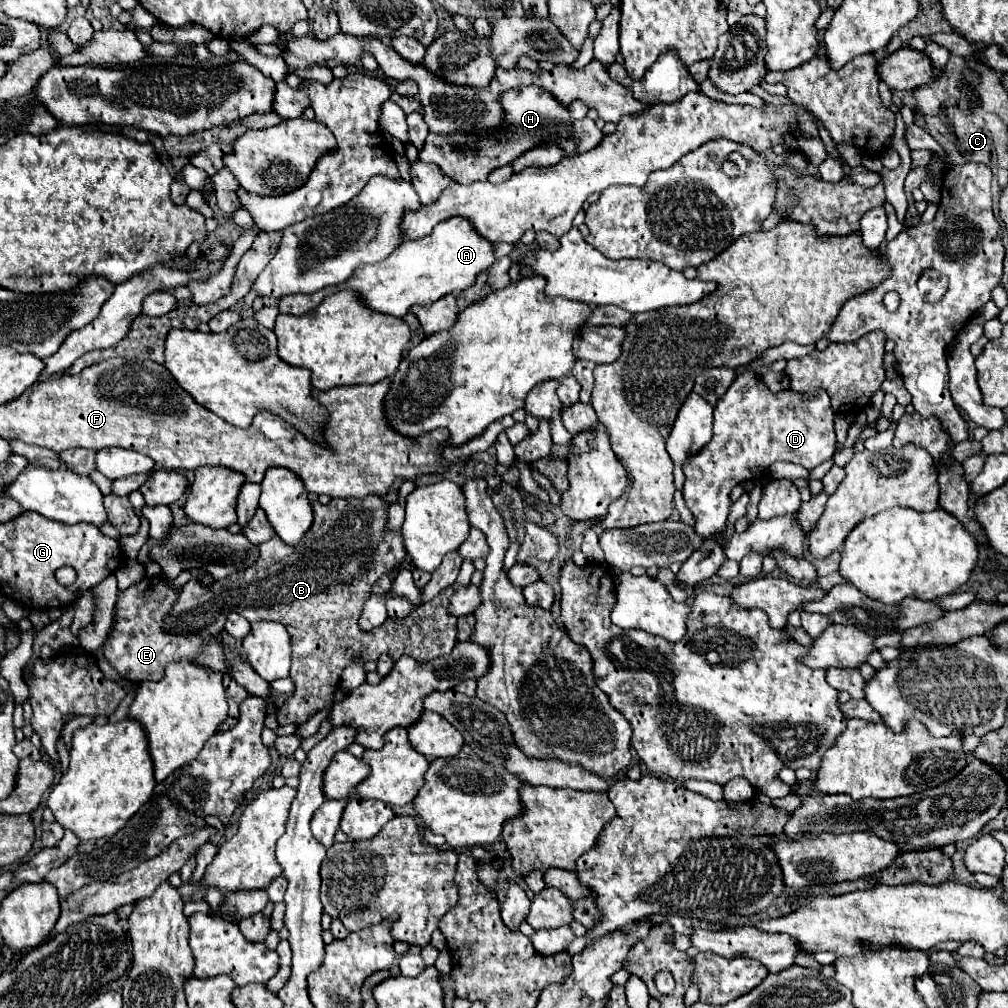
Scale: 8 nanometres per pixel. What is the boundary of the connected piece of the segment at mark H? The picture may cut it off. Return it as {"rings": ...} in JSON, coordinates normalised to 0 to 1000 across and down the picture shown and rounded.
{"rings":[[[522,85],[514,89],[506,89],[498,93],[498,105],[502,109],[502,125],[500,133],[490,135],[476,135],[476,133],[425,133],[421,149],[417,151],[417,159],[435,163],[450,181],[456,183],[468,183],[468,181],[480,181],[484,179],[484,173],[496,165],[508,163],[516,153],[522,149],[552,141],[562,155],[569,155],[581,149],[587,149],[593,145],[591,141],[597,139],[597,131],[591,127],[587,117],[571,119],[565,115],[565,111],[552,101],[544,91],[540,91],[534,85]]]}

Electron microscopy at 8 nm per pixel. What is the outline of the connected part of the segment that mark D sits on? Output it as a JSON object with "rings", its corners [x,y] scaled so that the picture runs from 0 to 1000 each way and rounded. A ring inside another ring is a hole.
{"rings":[[[732,371],[708,405],[706,437],[679,460],[681,478],[677,490],[690,514],[690,528],[696,532],[716,528],[724,508],[726,484],[758,472],[764,460],[778,456],[806,466],[825,454],[827,448],[827,407],[819,387],[810,391],[790,391],[786,387],[766,391],[752,371]]]}

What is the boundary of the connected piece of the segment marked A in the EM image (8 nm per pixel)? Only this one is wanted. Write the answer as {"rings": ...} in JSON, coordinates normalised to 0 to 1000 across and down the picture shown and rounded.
{"rings":[[[444,216],[423,236],[403,238],[383,258],[357,264],[345,280],[327,288],[349,286],[369,308],[399,315],[409,302],[427,302],[442,292],[452,294],[454,290],[464,288],[472,280],[472,274],[484,268],[490,260],[490,242],[472,232],[464,216]]]}

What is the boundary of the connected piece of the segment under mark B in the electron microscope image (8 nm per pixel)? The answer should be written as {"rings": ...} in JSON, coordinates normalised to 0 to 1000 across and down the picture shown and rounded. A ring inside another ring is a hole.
{"rings":[[[375,492],[365,494],[333,494],[325,502],[319,502],[317,498],[312,498],[312,520],[302,530],[298,540],[286,542],[278,534],[270,534],[268,538],[258,540],[258,554],[244,565],[234,567],[218,577],[212,577],[210,581],[198,581],[194,575],[185,577],[181,583],[181,589],[173,597],[167,613],[163,615],[163,627],[177,629],[177,631],[216,631],[220,627],[220,621],[228,607],[236,607],[248,617],[256,615],[274,615],[284,621],[288,633],[290,633],[290,663],[288,673],[294,677],[294,685],[288,694],[280,698],[276,704],[276,716],[282,718],[300,718],[308,710],[312,710],[321,700],[329,698],[331,685],[335,683],[339,665],[349,657],[351,651],[359,649],[363,655],[375,655],[377,649],[389,651],[389,655],[395,655],[397,651],[405,649],[415,657],[427,657],[435,651],[444,649],[452,635],[454,613],[446,609],[446,593],[450,589],[450,583],[444,581],[425,599],[411,605],[401,615],[385,613],[379,621],[371,623],[369,629],[363,629],[355,623],[355,611],[361,601],[361,597],[367,593],[369,579],[383,567],[391,565],[393,560],[401,556],[401,540],[399,530],[393,526],[383,526],[383,510],[385,500]]]}

